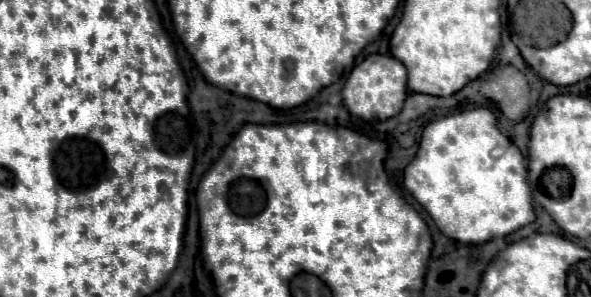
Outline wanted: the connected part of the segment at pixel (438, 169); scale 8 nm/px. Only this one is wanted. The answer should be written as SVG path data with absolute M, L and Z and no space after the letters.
M476 107L446 115L424 127L420 149L404 169L404 187L428 211L442 235L460 243L482 245L536 219L526 175L524 157L500 133L494 111Z

